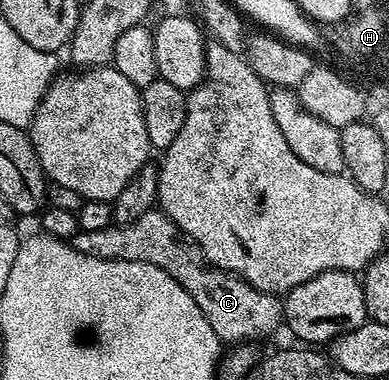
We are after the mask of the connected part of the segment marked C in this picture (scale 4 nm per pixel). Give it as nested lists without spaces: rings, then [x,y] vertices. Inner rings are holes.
[[[153,209],[149,213],[141,213],[141,217],[137,217],[137,221],[133,221],[132,223],[120,223],[107,228],[97,229],[95,232],[80,230],[73,239],[73,246],[89,257],[101,257],[102,259],[108,259],[109,261],[141,261],[142,263],[148,263],[149,265],[157,265],[157,269],[165,269],[165,273],[169,273],[169,277],[176,279],[177,282],[187,290],[189,297],[193,297],[193,301],[197,301],[197,309],[201,309],[201,313],[205,313],[205,321],[209,321],[209,325],[213,325],[213,333],[217,333],[217,337],[224,344],[243,345],[248,341],[255,341],[251,339],[263,339],[266,335],[273,334],[283,323],[283,304],[274,294],[272,294],[272,292],[258,291],[256,287],[249,285],[244,279],[240,279],[238,275],[232,275],[231,272],[223,271],[220,267],[212,267],[211,264],[207,262],[207,258],[203,256],[203,252],[200,251],[194,243],[185,238],[183,232],[179,230],[176,223],[174,223],[174,221],[172,221],[172,219],[170,219],[161,209]]]

